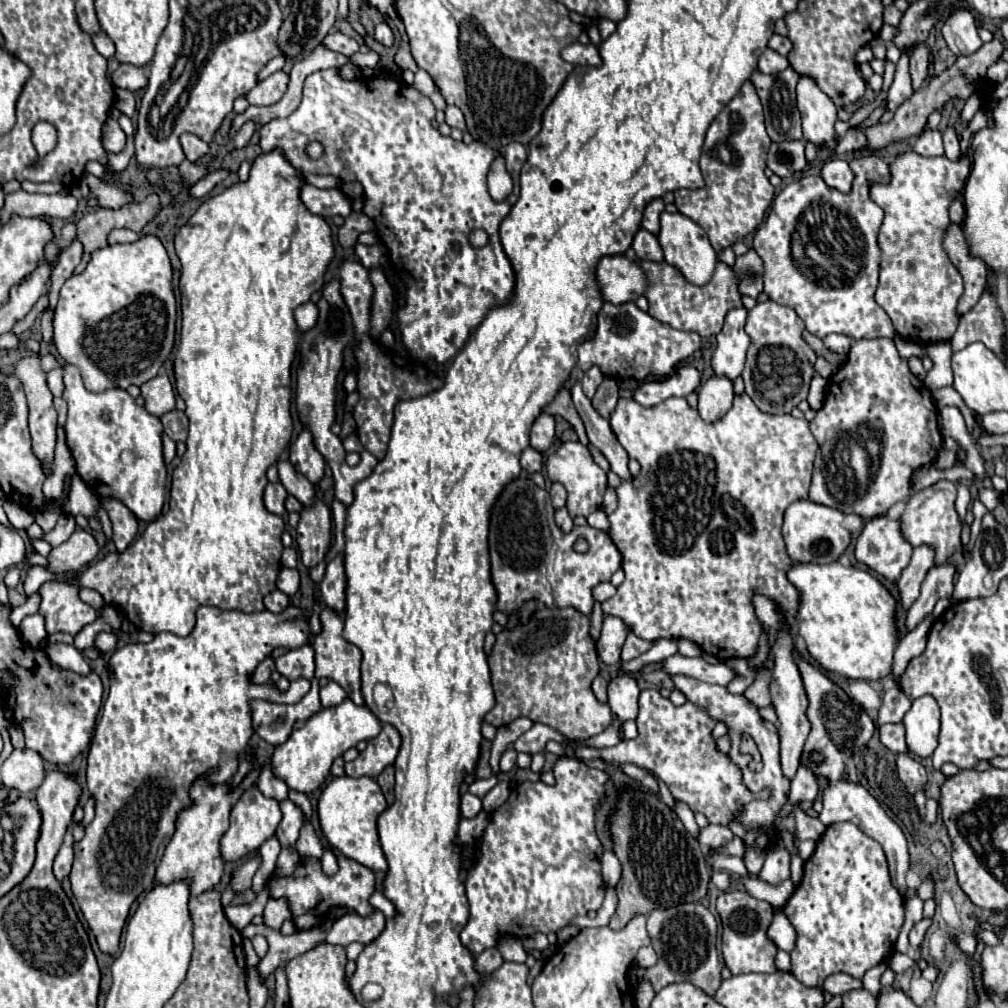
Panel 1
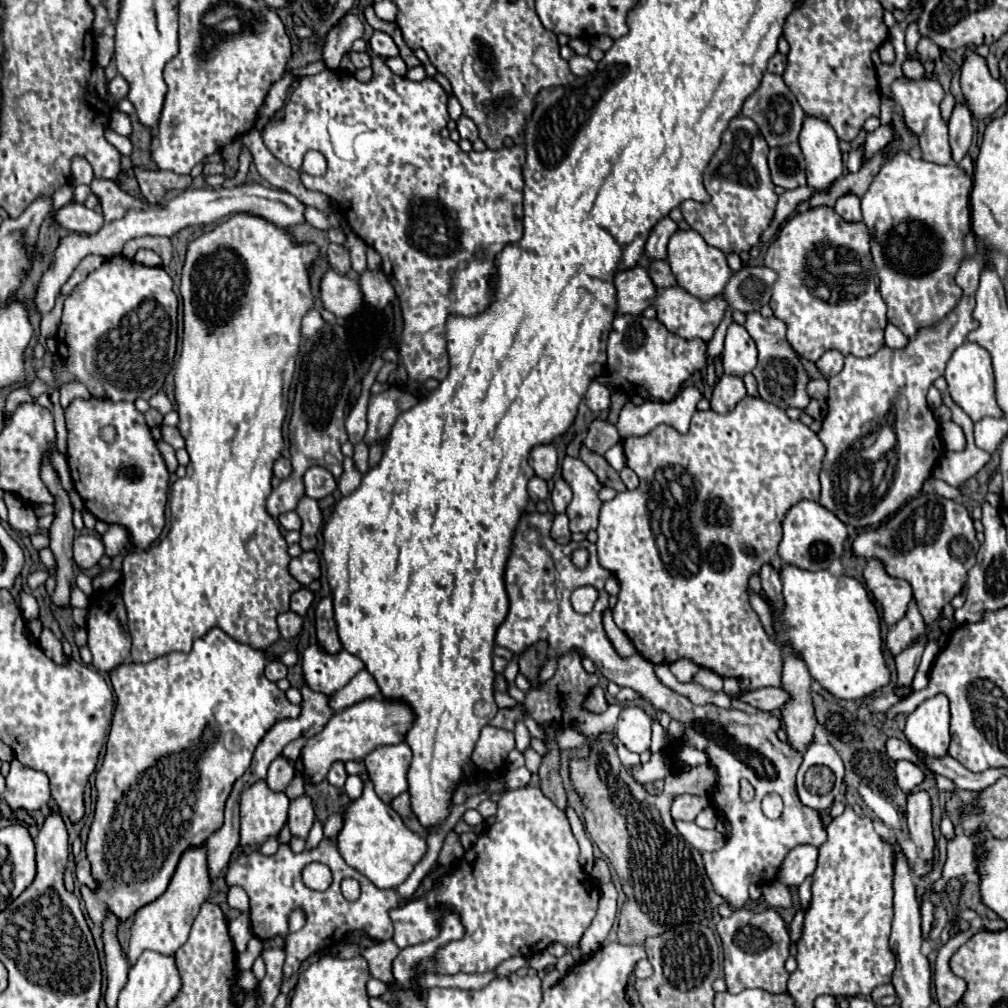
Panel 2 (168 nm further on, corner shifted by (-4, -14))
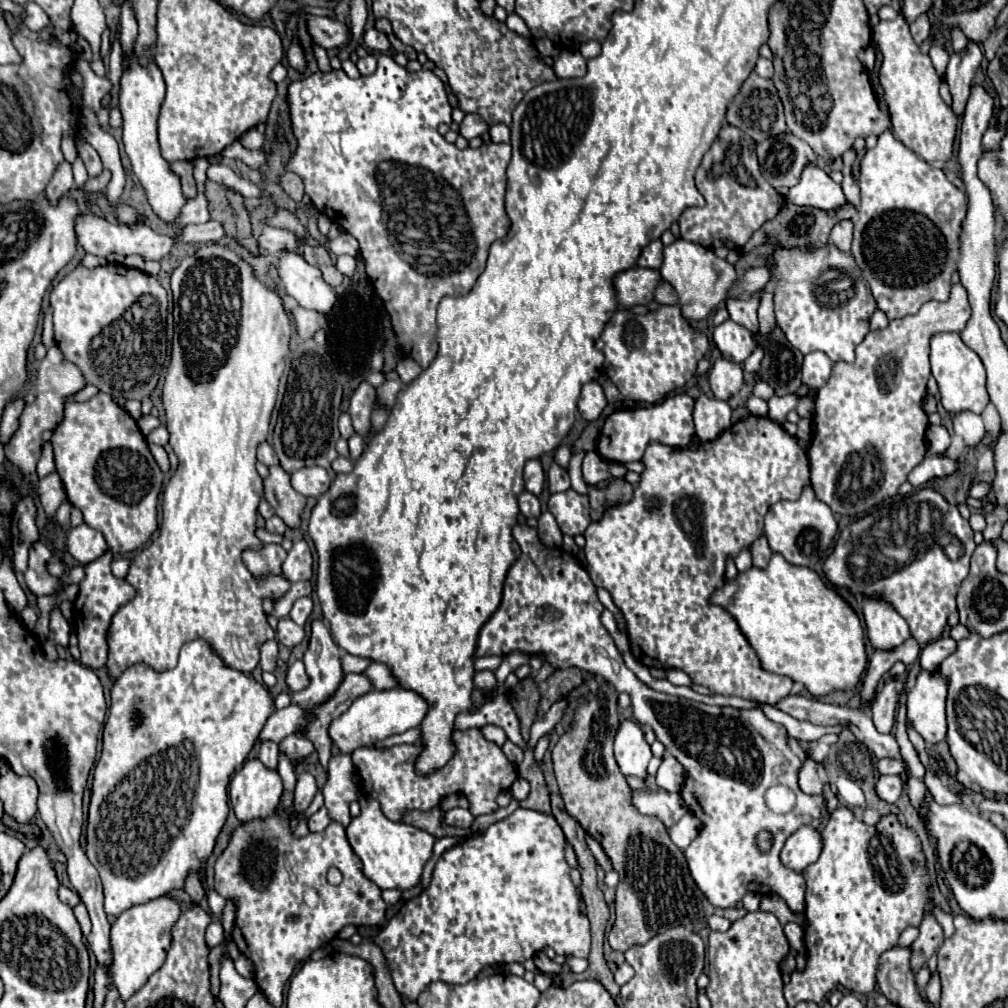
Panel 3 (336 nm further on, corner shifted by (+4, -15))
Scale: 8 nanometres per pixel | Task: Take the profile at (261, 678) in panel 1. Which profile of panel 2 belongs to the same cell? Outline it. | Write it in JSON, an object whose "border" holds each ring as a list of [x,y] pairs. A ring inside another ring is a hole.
{"border":[[[270,661],[266,665],[266,677],[270,681],[278,681],[278,679],[284,679],[286,677],[286,665],[282,661]]]}

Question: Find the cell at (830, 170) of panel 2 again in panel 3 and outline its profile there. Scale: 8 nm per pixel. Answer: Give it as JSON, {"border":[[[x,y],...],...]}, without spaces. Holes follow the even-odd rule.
{"border":[[[808,164],[802,170],[800,182],[790,188],[786,202],[796,204],[796,206],[814,206],[822,210],[834,210],[840,208],[846,198],[840,188],[822,168]]]}

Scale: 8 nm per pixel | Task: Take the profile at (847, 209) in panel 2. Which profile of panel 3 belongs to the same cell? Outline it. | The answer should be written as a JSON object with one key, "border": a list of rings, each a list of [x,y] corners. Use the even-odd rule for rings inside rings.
{"border":[[[840,220],[830,232],[830,242],[836,244],[840,250],[848,252],[850,244],[852,244],[852,232],[854,232],[852,220]]]}

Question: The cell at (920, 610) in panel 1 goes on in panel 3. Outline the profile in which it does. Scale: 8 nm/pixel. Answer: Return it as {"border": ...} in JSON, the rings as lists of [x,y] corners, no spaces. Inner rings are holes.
{"border":[[[890,680],[886,682],[884,690],[878,694],[876,704],[872,706],[872,720],[878,728],[878,732],[890,732],[896,720],[896,708],[900,706],[900,694],[908,690],[908,684],[904,680]]]}

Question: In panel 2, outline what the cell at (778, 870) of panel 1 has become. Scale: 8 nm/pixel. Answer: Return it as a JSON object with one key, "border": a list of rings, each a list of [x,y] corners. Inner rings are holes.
{"border":[[[800,845],[794,847],[780,869],[778,881],[788,885],[788,887],[796,887],[800,885],[808,875],[814,873],[816,869],[816,859],[818,859],[818,849],[812,845]]]}

